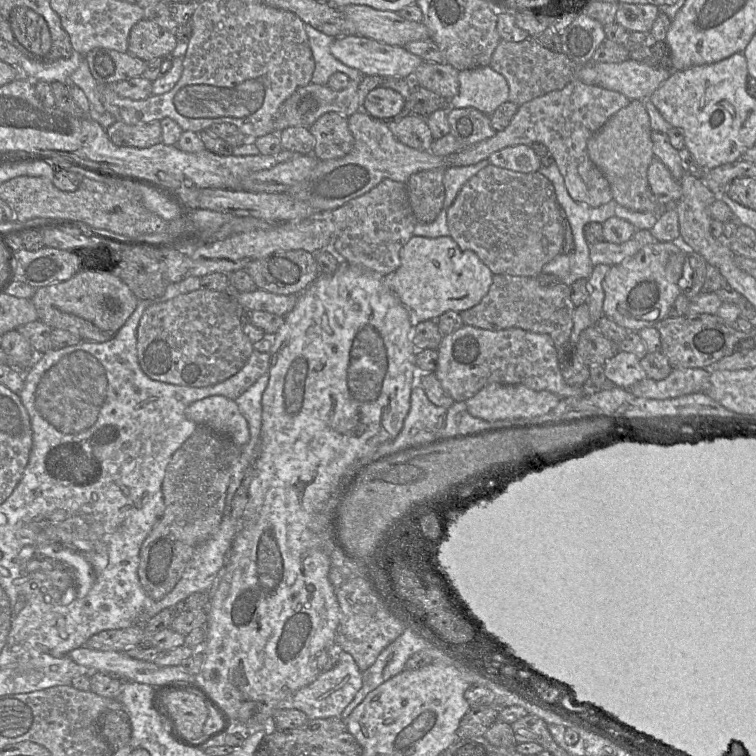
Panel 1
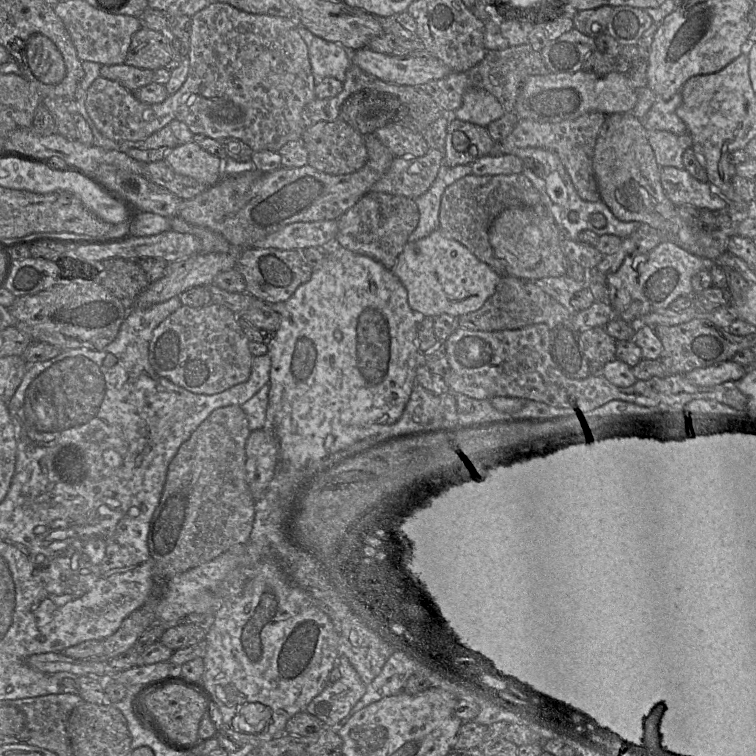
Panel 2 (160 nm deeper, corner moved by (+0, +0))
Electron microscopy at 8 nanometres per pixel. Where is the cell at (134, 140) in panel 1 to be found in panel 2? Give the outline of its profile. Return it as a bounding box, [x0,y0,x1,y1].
[118,125,177,163]

